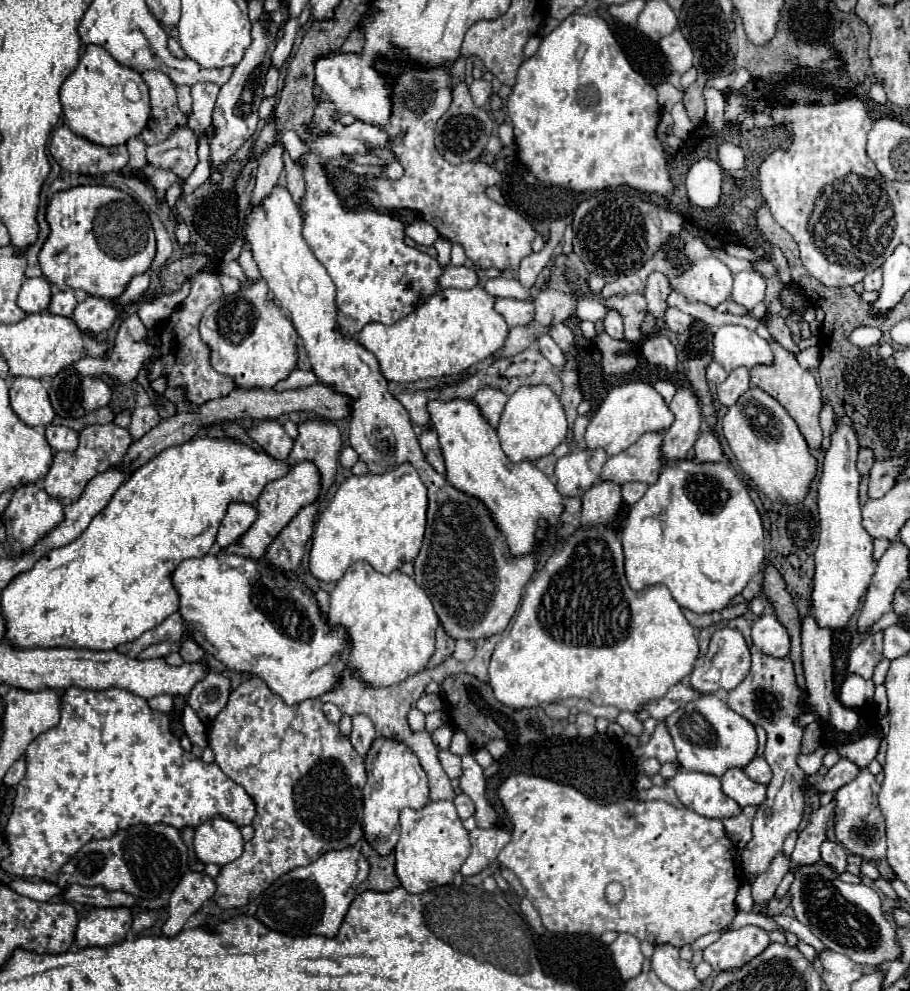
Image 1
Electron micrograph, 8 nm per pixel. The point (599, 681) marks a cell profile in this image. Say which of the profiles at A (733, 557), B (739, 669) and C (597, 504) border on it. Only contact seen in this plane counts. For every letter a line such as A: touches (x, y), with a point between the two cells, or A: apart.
A: touches (651, 587)
B: touches (692, 670)
C: touches (595, 524)

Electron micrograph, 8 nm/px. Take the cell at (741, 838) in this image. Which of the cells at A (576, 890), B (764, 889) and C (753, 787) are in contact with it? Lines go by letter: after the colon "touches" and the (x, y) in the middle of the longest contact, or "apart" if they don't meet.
A: touches (728, 837)
B: apart
C: touches (750, 804)

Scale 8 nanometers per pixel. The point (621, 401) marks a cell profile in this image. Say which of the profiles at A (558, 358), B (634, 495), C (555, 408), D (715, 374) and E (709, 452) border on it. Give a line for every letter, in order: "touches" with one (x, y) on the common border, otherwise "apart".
A: apart
B: apart
C: apart
D: apart
E: apart

